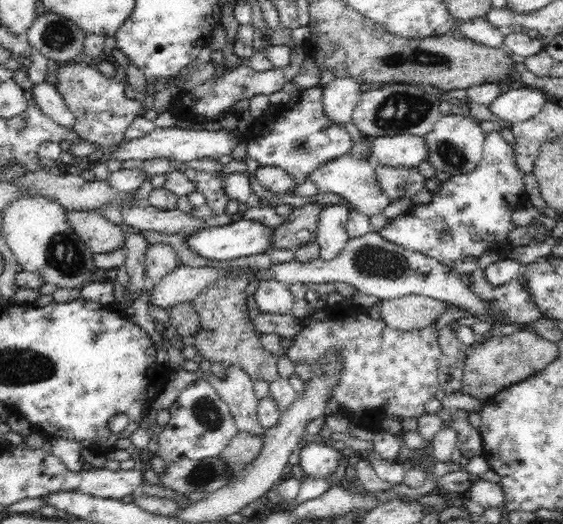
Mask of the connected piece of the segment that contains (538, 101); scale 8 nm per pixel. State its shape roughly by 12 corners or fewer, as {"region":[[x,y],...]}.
{"region":[[510,89],[488,105],[512,125],[535,117],[541,90]]}

